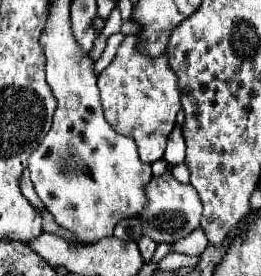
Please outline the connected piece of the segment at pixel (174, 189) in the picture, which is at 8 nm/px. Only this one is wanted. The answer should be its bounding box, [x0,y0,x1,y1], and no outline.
[137,171,201,243]

